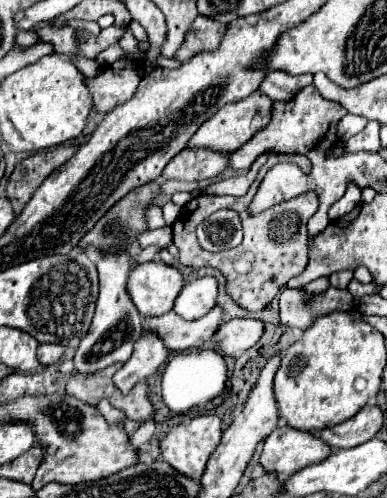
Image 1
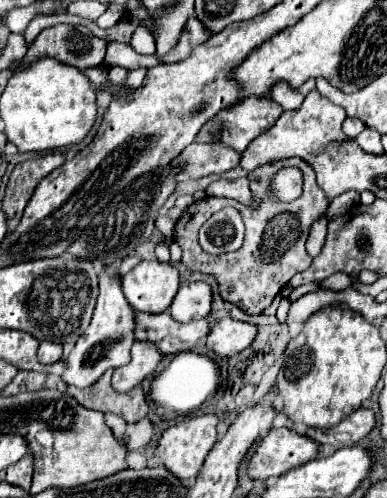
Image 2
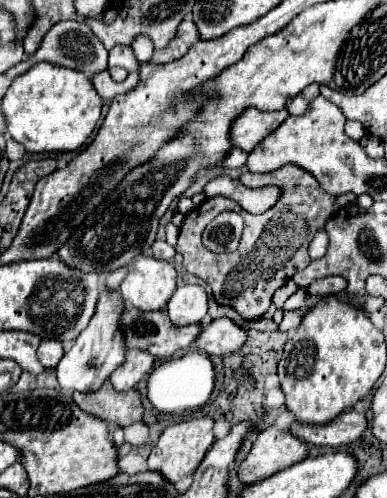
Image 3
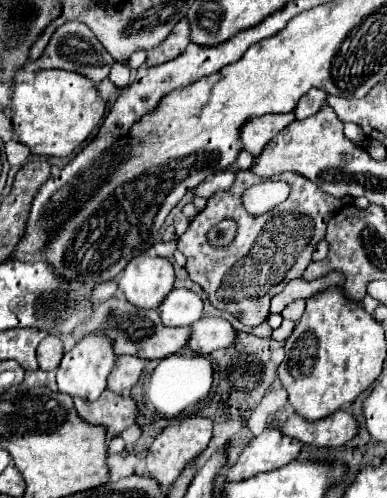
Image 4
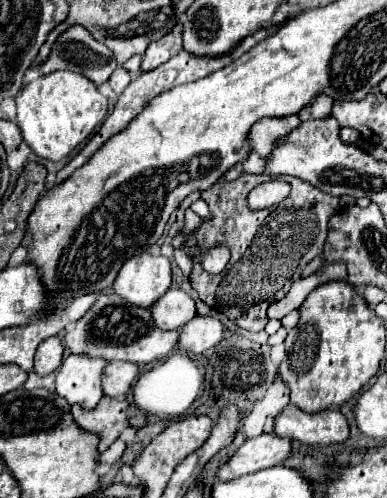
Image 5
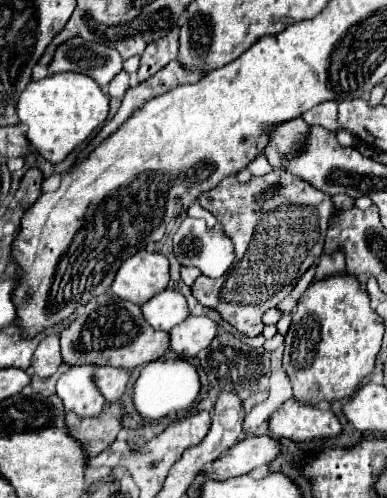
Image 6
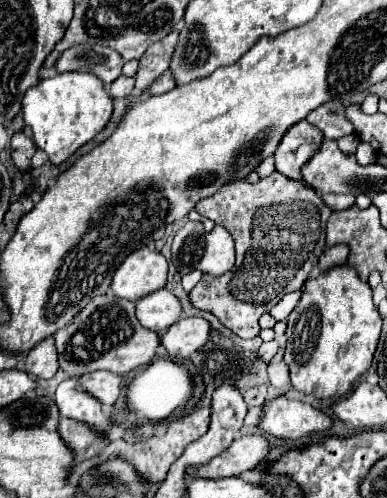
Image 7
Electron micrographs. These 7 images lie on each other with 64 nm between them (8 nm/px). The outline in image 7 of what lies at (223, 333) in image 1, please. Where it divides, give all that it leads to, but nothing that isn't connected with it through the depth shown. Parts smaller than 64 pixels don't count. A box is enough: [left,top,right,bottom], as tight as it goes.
[162,318,212,358]

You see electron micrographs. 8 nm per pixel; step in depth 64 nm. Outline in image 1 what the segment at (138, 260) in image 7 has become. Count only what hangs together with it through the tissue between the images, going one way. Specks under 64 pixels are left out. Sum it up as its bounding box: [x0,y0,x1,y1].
[128,260,184,316]

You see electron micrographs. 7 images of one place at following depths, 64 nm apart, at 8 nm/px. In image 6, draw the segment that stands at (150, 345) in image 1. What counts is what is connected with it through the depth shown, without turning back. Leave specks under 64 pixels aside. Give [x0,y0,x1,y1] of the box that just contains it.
[96,366,130,402]

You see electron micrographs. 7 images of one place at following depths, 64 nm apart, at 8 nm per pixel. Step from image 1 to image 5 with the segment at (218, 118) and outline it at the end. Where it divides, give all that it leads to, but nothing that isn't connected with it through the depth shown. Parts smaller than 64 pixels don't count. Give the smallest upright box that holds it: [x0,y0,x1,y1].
[248,116,300,158]

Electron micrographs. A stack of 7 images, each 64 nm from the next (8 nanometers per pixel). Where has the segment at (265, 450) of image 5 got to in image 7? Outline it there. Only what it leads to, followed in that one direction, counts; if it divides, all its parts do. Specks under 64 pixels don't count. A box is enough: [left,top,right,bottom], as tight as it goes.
[188,436,270,478]

